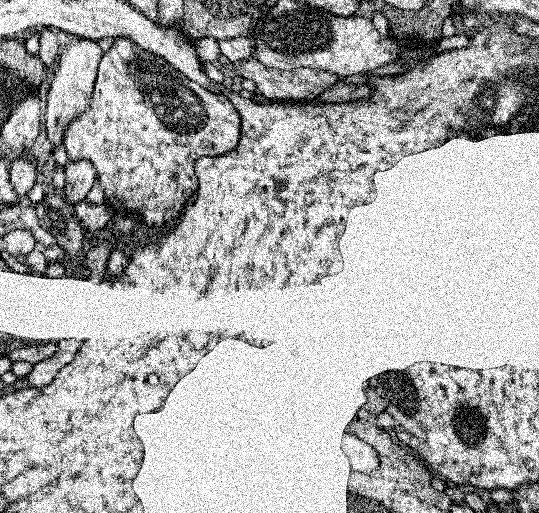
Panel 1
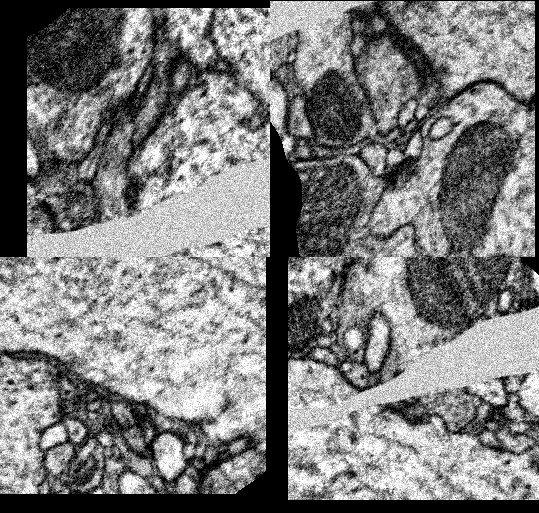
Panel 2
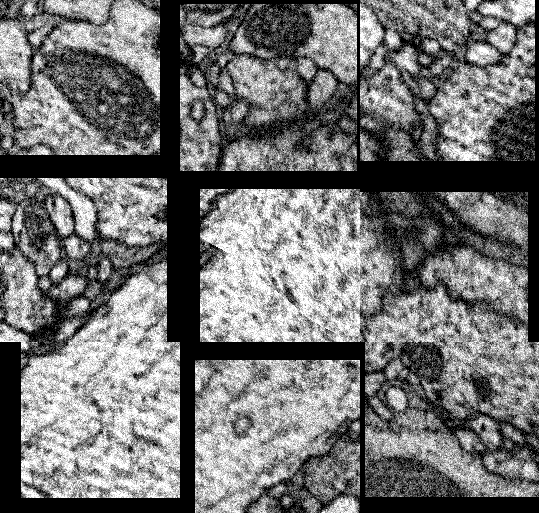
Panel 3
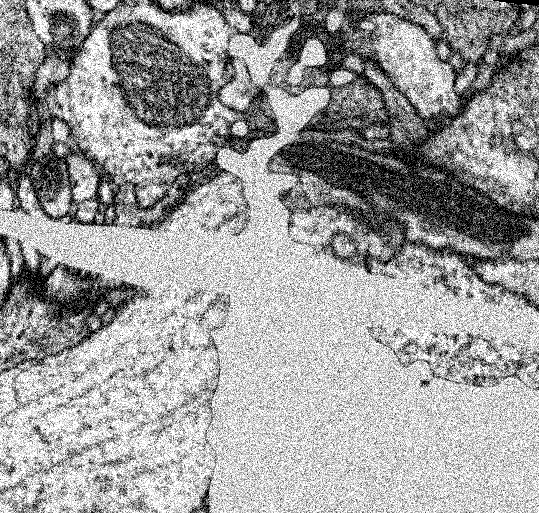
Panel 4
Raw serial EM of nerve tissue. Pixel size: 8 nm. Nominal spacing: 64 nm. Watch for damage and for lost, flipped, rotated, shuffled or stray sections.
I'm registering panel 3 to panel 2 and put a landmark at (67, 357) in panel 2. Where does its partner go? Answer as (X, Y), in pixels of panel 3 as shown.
(156, 272)

